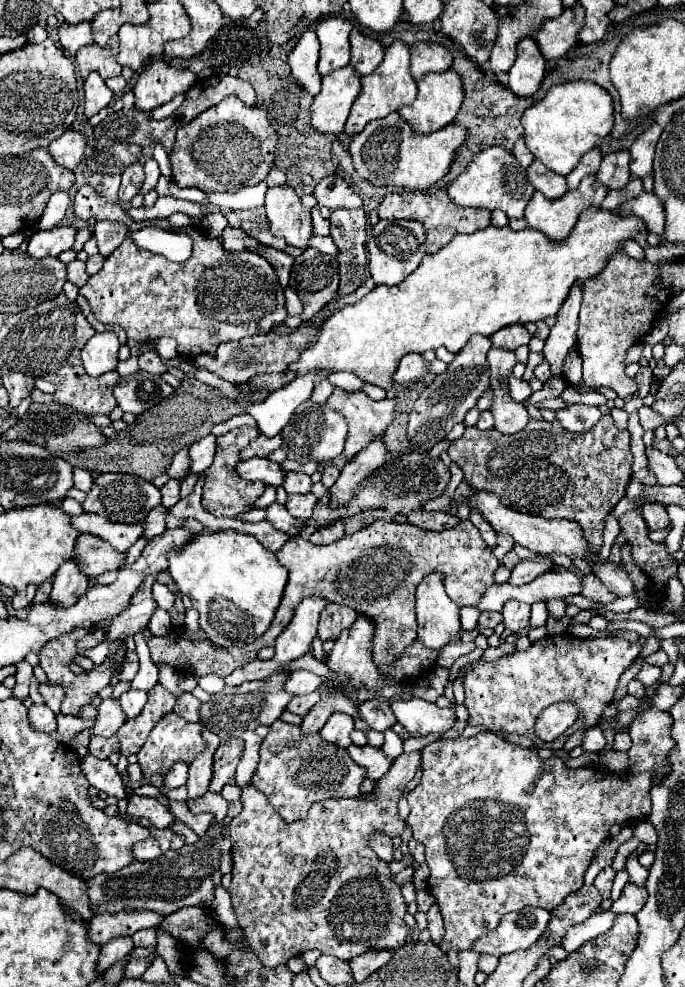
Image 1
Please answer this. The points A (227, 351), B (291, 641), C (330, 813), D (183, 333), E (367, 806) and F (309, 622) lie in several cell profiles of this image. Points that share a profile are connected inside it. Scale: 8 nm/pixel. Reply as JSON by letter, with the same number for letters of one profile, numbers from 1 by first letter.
{"A":1,"B":2,"C":3,"D":4,"E":3,"F":2}

